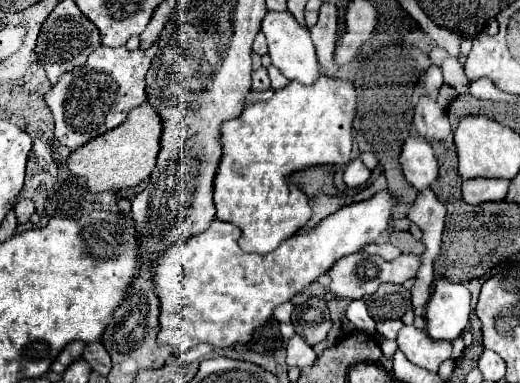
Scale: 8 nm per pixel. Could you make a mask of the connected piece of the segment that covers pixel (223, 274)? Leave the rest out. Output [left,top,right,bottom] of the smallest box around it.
[154,191,396,351]

